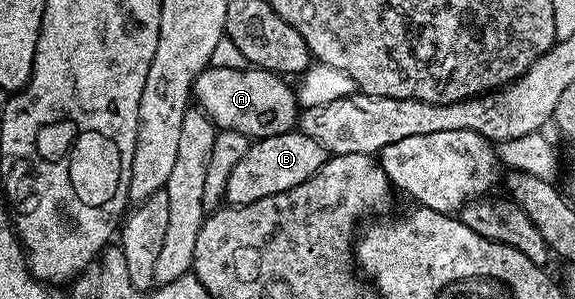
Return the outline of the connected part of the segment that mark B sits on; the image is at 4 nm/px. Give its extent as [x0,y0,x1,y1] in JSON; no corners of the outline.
[225,132,327,206]

